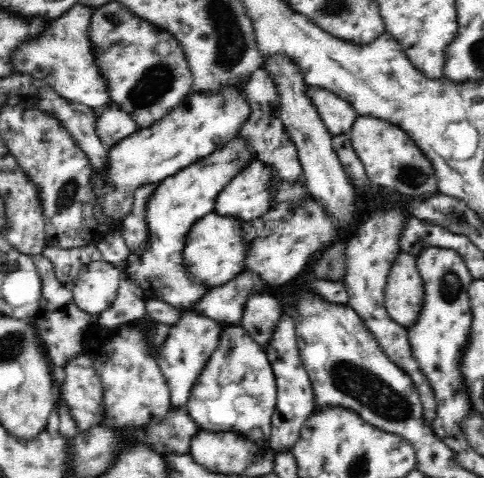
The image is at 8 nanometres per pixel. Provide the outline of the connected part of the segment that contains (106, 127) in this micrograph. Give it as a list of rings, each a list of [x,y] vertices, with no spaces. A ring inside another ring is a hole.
[[[115,105],[100,109],[100,117],[96,124],[98,124],[98,136],[109,149],[116,143],[120,143],[120,140],[126,139],[140,130],[138,122],[135,122],[130,114]]]

